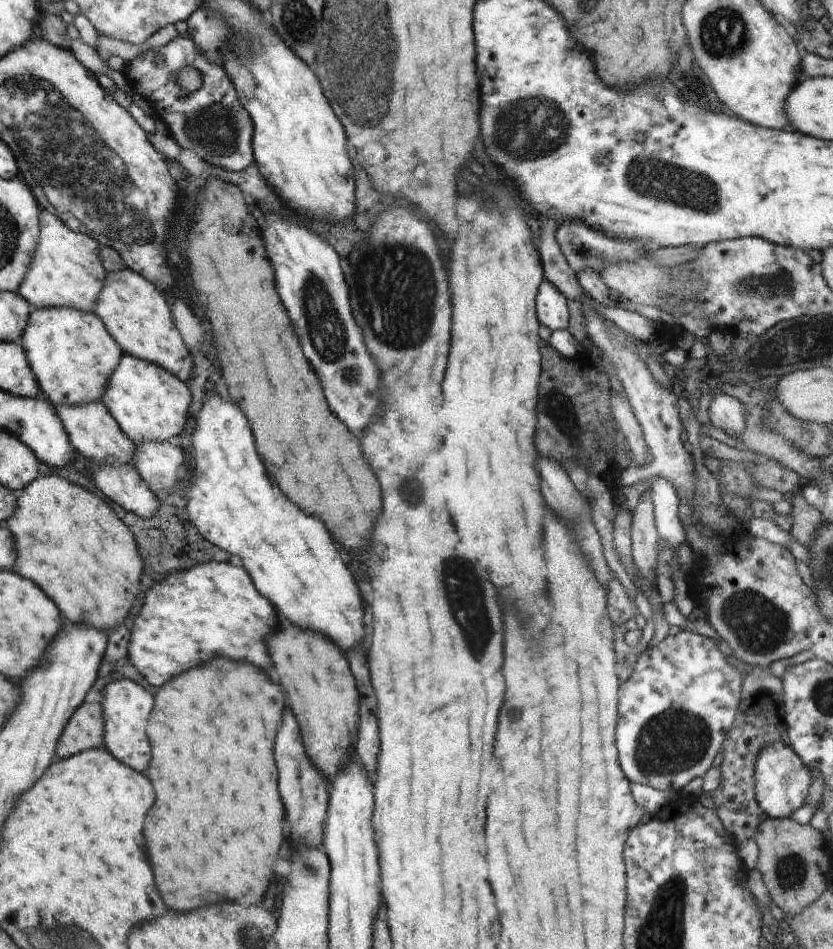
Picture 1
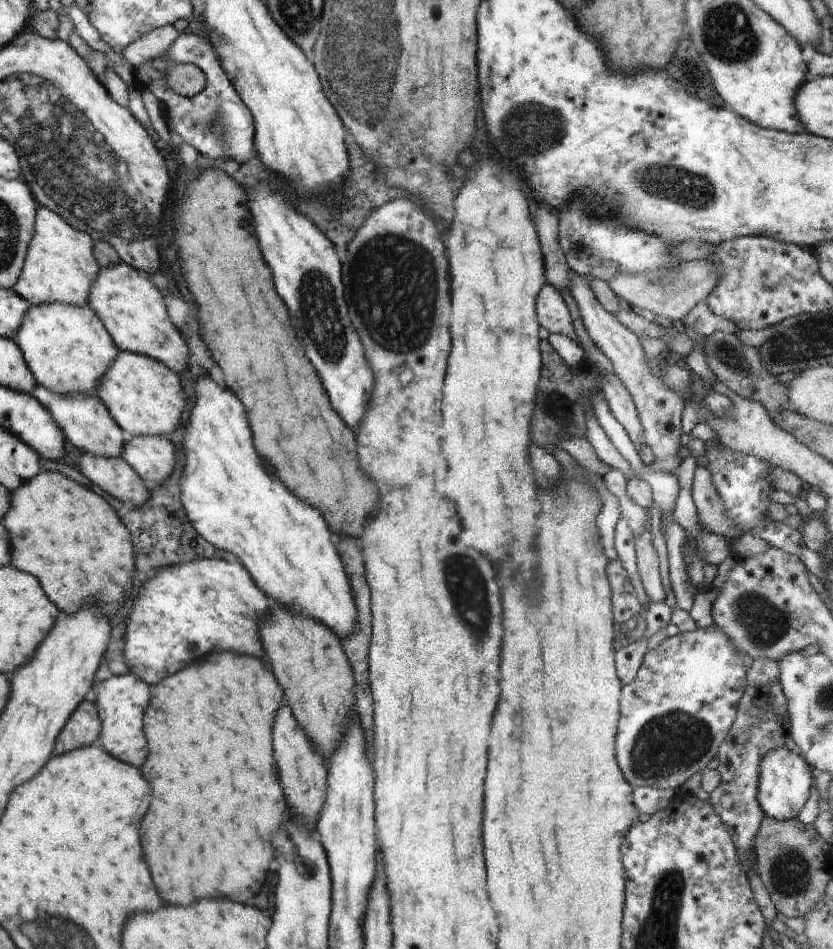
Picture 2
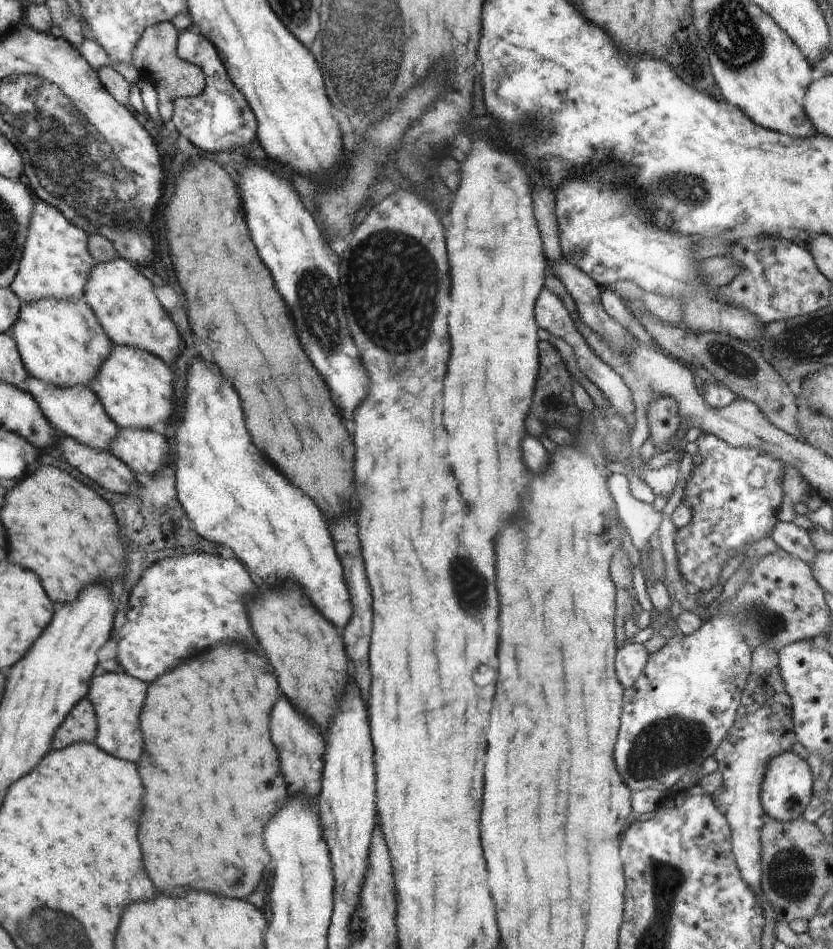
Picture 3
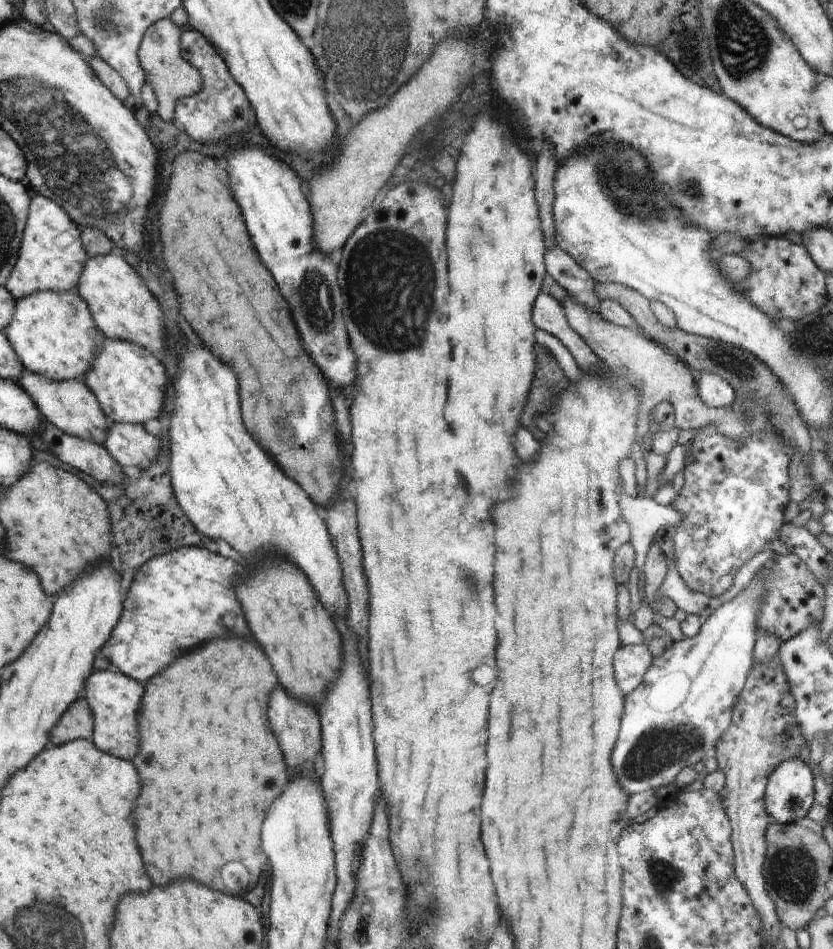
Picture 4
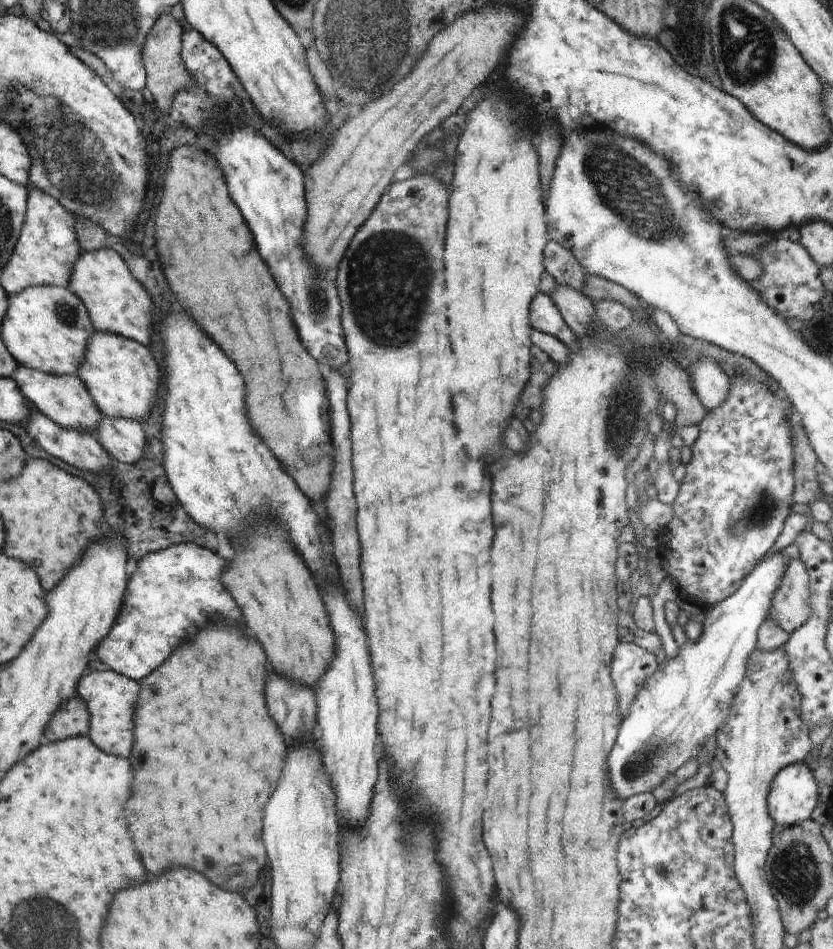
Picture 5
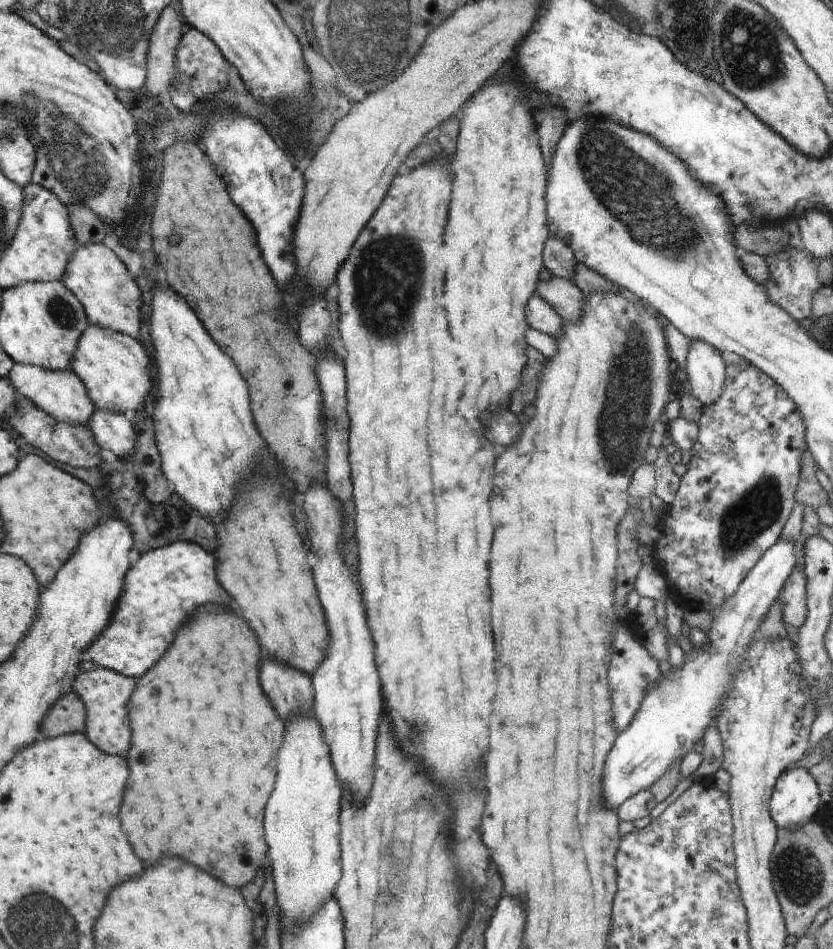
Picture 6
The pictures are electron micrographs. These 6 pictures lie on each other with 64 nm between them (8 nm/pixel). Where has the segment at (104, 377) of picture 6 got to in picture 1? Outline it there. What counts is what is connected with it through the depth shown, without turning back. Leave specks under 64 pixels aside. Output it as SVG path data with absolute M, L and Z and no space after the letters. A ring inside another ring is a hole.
M128 353L123 354L118 368L110 376L101 401L109 407L118 426L134 443L164 442L178 436L186 428L191 404L190 392L184 382L158 364L134 358Z

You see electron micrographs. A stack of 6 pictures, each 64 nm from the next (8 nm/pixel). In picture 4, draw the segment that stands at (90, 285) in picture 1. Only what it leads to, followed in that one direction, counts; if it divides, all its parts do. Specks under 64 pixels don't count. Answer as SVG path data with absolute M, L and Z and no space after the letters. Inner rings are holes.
M36 194L29 206L20 257L5 282L5 288L15 300L42 291L72 291L77 294L77 286L80 285L80 277L88 258L80 236L80 227L56 202Z

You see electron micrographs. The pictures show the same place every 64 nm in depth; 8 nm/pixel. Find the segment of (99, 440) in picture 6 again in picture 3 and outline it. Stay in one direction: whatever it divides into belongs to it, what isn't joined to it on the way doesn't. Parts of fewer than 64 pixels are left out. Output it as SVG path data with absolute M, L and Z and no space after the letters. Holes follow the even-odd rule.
M126 427L120 428L120 436L109 446L109 451L112 455L116 455L121 462L124 462L132 472L153 474L161 471L164 466L167 446L165 436L148 429Z

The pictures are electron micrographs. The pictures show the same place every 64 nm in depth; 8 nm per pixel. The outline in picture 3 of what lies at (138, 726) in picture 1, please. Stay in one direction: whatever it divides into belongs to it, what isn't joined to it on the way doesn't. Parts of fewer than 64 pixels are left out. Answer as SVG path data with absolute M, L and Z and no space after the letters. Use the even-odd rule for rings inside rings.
M121 669L94 676L88 700L93 704L98 719L98 734L95 744L123 760L138 760L142 754L142 734L140 724L143 720L145 697L148 684Z

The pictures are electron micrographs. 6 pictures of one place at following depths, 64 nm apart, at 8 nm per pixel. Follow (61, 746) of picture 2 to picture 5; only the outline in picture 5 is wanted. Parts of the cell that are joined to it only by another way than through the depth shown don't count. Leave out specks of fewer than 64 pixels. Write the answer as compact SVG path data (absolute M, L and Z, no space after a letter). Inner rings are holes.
M71 697L57 710L49 725L46 726L45 736L48 742L64 741L71 737L87 737L90 732L90 714L88 704L84 699Z

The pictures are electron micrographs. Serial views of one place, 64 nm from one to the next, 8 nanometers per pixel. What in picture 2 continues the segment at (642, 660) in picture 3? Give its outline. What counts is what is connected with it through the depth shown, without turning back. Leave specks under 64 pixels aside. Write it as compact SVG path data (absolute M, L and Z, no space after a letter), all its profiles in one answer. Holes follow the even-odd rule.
M650 602L645 617L644 639L630 643L615 651L615 669L622 685L630 684L638 674L638 668L642 666L648 640L661 628L671 623L670 608L665 602Z

